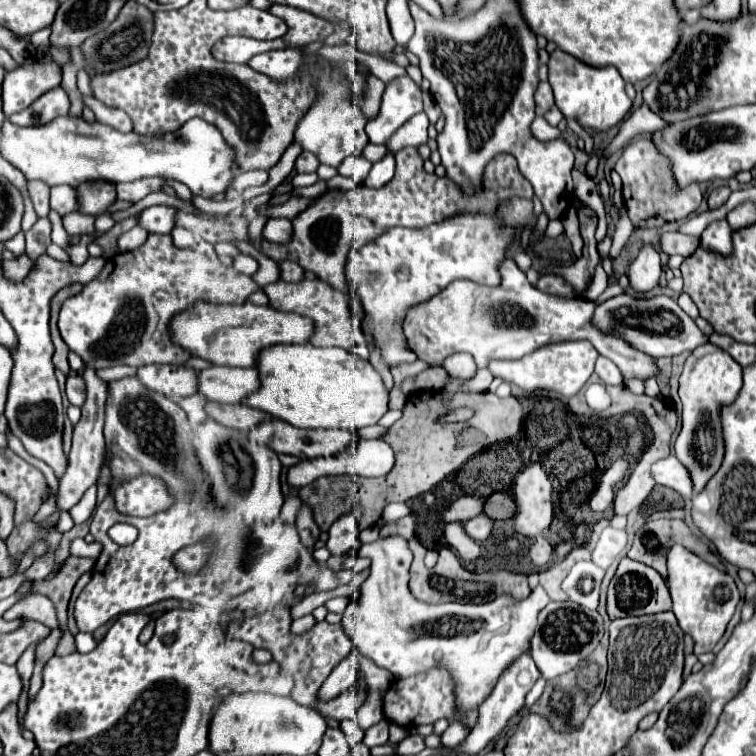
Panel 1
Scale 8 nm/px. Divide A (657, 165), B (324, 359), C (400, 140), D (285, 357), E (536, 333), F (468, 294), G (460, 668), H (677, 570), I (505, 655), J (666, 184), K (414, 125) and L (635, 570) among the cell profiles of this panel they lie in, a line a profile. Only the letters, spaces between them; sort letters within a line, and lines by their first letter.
A J
B D
C K
E F
G I
H
L

